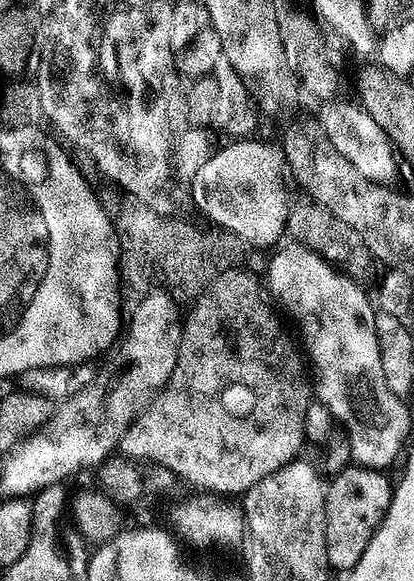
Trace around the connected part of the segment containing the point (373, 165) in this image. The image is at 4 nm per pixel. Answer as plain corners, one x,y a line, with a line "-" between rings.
326,99
321,102
322,110
316,114
316,120
328,135
332,147
344,155
368,179
379,183
393,182
393,177
398,173
398,158
395,144
390,137
377,125
372,115
366,113
361,104
349,105
339,99

